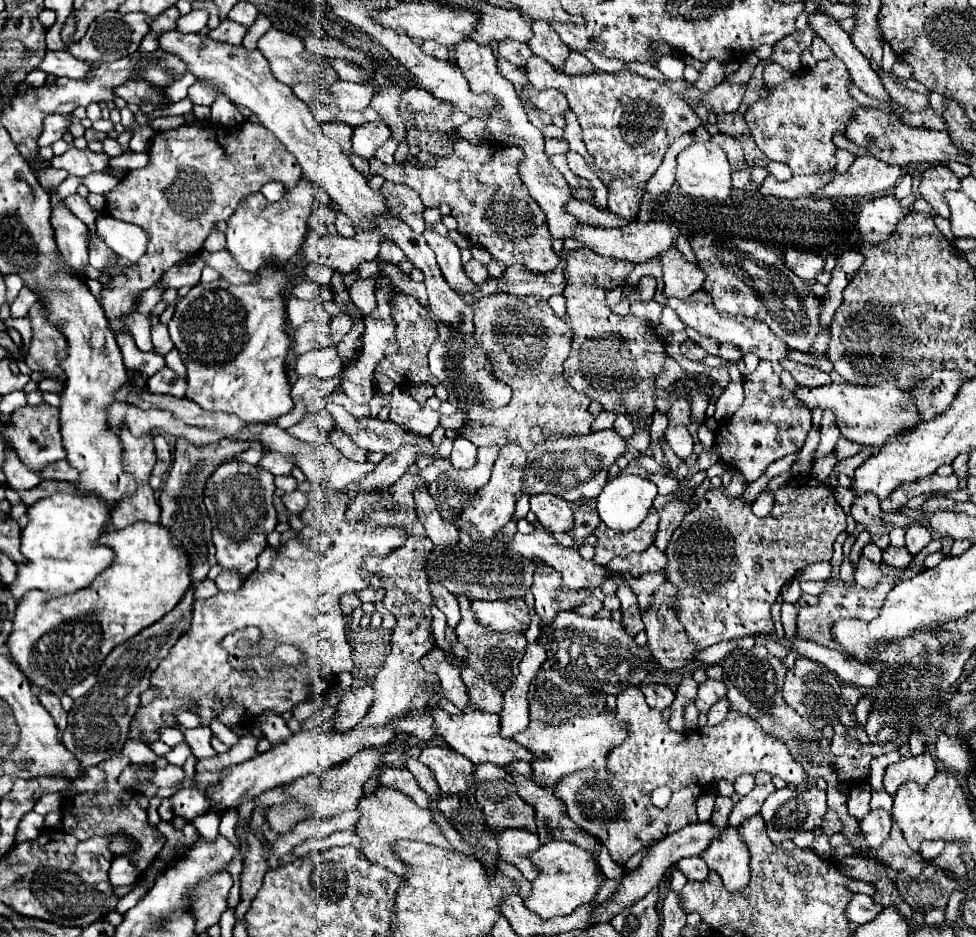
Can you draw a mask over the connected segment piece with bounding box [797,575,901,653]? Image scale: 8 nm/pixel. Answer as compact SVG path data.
M883 575L881 581L873 587L873 589L865 589L859 587L857 583L847 585L841 579L827 579L825 581L825 591L819 593L819 603L817 607L803 607L797 615L797 633L799 639L803 641L813 641L817 645L825 645L829 649L837 649L839 653L843 649L839 649L839 645L835 645L835 639L831 637L831 625L843 617L853 617L853 619L861 619L861 621L871 621L879 615L879 607L883 605L887 593L891 591L891 587L895 587L899 583L901 577L895 575Z

